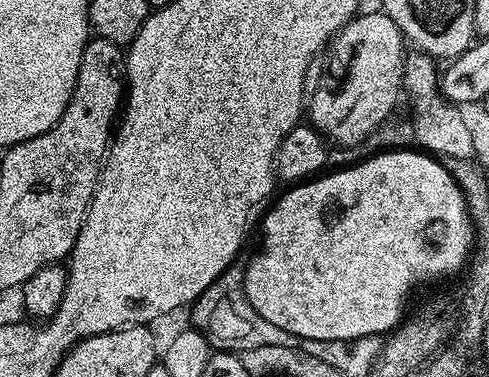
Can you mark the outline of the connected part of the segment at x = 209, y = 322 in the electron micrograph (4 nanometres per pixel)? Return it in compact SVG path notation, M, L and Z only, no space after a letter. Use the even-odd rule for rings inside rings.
M234 263L228 265L223 272L199 295L191 306L193 312L192 328L200 331L207 339L210 350L224 351L234 355L247 351L248 348L278 346L300 348L301 338L283 331L283 327L275 327L275 323L267 323L245 294L245 265Z

